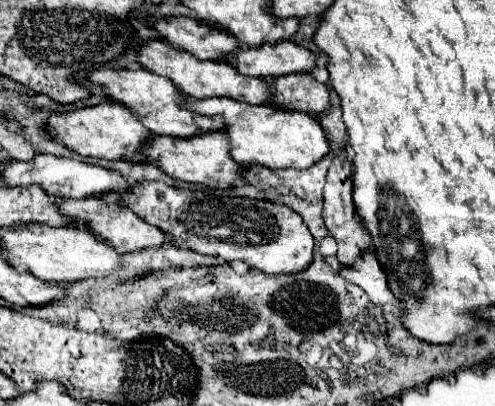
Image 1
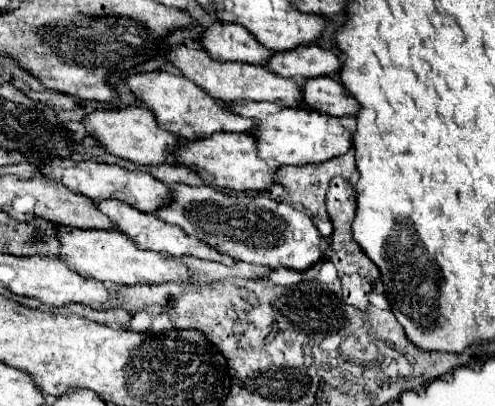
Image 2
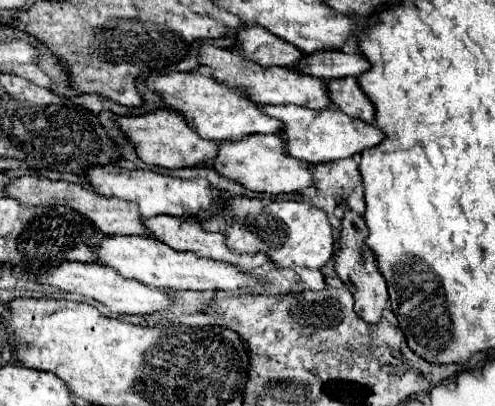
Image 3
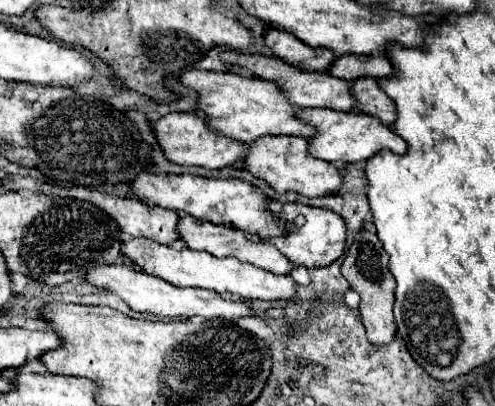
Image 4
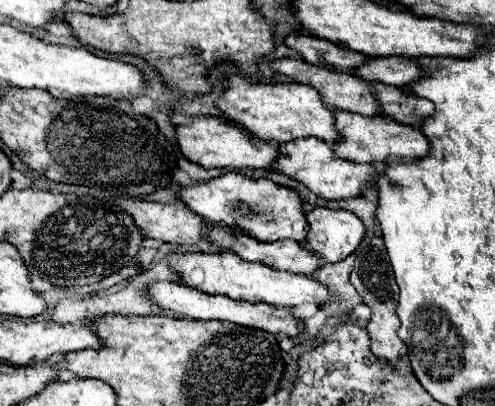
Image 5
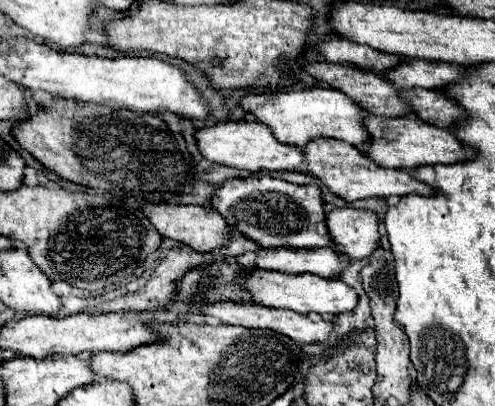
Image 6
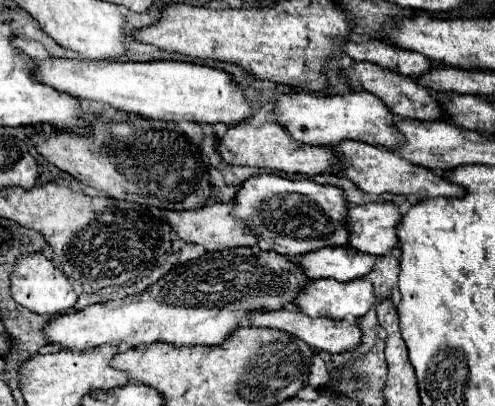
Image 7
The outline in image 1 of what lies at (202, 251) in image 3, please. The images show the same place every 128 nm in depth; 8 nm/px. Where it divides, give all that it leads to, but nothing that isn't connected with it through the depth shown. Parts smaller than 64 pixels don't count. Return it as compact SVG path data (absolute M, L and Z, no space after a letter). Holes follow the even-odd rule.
M96 196L84 198L84 200L56 198L56 208L60 208L64 212L64 216L72 216L72 220L80 220L80 226L84 224L84 228L92 228L92 232L96 232L96 236L100 236L100 240L104 240L106 244L112 244L112 248L116 248L118 252L134 252L134 250L154 248L154 246L168 242L168 238L162 230L146 224L136 214L132 214L128 208L120 208L118 204L104 204Z

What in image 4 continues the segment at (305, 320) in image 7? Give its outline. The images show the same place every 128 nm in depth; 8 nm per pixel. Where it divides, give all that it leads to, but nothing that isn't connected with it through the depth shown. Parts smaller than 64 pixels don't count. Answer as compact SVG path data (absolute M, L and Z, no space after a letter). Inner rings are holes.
M122 262L116 264L100 264L100 268L92 268L84 280L100 290L108 290L116 294L120 300L124 300L132 310L142 314L152 314L158 318L174 318L174 316L202 316L202 318L224 318L224 320L238 320L242 316L254 316L254 310L246 306L244 302L222 298L218 292L200 290L200 288L176 288L156 276L148 276L144 272L136 272Z

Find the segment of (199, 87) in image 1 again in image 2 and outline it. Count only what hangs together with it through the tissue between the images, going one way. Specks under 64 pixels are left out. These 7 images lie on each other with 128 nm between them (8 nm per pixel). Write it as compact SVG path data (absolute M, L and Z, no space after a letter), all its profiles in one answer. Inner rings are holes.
M174 46L166 52L166 62L176 66L182 76L192 80L196 86L200 86L204 92L208 92L212 98L218 98L222 102L234 102L234 100L266 100L266 102L276 102L284 106L300 106L302 92L300 86L292 78L282 78L264 66L254 66L254 64L244 64L244 62L218 62L210 58L204 50L188 48L188 46Z

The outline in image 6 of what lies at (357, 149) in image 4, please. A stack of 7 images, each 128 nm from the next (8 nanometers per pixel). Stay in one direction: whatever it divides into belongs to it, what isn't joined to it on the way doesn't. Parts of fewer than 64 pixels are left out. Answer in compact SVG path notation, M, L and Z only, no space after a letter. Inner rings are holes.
M368 114L362 118L362 122L370 134L368 146L362 150L364 156L368 156L376 164L384 164L386 168L412 170L414 166L422 166L422 164L454 164L474 156L474 152L470 148L464 148L448 130L426 124L420 118L412 118L412 116L386 118L386 116Z

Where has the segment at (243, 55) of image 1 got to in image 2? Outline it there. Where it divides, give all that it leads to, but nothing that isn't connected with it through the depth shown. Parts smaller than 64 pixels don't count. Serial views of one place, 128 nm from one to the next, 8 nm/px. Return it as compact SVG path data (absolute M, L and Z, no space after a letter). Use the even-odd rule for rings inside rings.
M300 46L288 52L274 52L264 66L272 68L272 72L280 76L302 80L336 74L340 70L340 60L332 50L324 50L320 46Z

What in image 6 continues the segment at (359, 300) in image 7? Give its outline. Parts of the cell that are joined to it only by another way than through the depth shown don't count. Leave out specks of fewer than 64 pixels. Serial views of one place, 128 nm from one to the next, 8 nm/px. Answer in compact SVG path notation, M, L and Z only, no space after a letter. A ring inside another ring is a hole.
M252 270L244 276L248 292L252 292L252 302L272 308L290 308L300 314L318 312L318 314L342 314L356 308L358 296L356 292L340 280L320 278L314 274L286 274L286 272L270 272L270 270Z

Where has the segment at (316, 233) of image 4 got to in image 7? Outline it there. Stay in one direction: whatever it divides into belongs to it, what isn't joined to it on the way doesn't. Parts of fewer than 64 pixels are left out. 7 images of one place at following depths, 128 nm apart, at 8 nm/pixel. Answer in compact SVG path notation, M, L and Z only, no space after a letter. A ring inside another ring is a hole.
M372 202L348 210L348 244L370 256L384 256L396 248L396 226L400 222L398 206L392 202Z

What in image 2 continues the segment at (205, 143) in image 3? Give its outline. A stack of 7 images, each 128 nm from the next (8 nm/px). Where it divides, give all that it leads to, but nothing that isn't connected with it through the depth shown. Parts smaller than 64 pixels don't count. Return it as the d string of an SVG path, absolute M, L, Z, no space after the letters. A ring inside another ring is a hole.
M142 104L112 110L94 110L92 114L84 116L82 124L86 128L86 134L92 136L100 148L134 164L164 164L166 156L174 154L174 150L180 146L180 138L162 130L152 112Z

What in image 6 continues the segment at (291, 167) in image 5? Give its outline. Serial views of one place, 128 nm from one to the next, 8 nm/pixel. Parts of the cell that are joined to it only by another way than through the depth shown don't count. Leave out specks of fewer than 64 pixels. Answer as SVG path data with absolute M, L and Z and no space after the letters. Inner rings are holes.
M330 138L312 140L302 148L302 152L304 152L302 172L322 180L332 194L344 198L346 202L372 198L372 196L386 198L386 196L408 196L408 194L424 194L424 196L434 194L434 190L428 184L414 180L408 172L382 168L372 160L368 160L356 146L344 144L342 140L330 140Z

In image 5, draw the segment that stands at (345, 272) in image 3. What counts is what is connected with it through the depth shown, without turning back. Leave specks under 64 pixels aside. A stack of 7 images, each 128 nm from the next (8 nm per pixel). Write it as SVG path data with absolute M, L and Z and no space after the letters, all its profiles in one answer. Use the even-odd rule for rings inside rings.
M360 246L354 254L356 254L356 262L354 262L354 270L350 272L350 282L362 296L364 304L368 304L372 310L372 316L366 326L366 330L370 334L370 342L372 342L372 352L378 358L394 360L404 350L404 342L396 334L396 330L400 326L400 320L394 312L396 304L398 304L398 284L394 280L394 272L392 272L388 254L384 250L368 248L368 246Z

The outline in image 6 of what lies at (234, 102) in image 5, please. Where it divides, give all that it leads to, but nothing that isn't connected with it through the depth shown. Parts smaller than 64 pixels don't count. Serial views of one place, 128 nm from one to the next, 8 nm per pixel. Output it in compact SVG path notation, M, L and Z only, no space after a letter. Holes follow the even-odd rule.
M312 88L312 90L290 90L276 94L246 94L238 102L246 112L254 114L258 122L266 124L272 134L290 146L300 146L298 142L314 138L336 138L352 146L364 146L368 132L362 122L362 108L356 106L346 94L332 88Z

